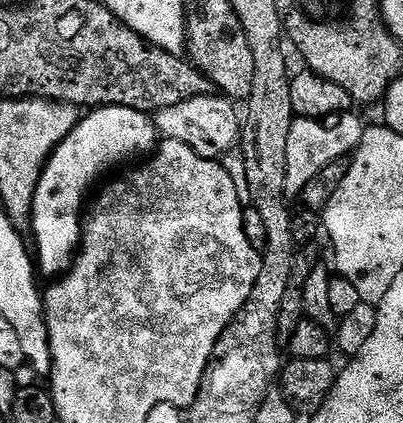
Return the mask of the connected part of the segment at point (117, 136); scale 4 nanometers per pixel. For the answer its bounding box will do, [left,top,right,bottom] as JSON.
[30,107,158,277]

